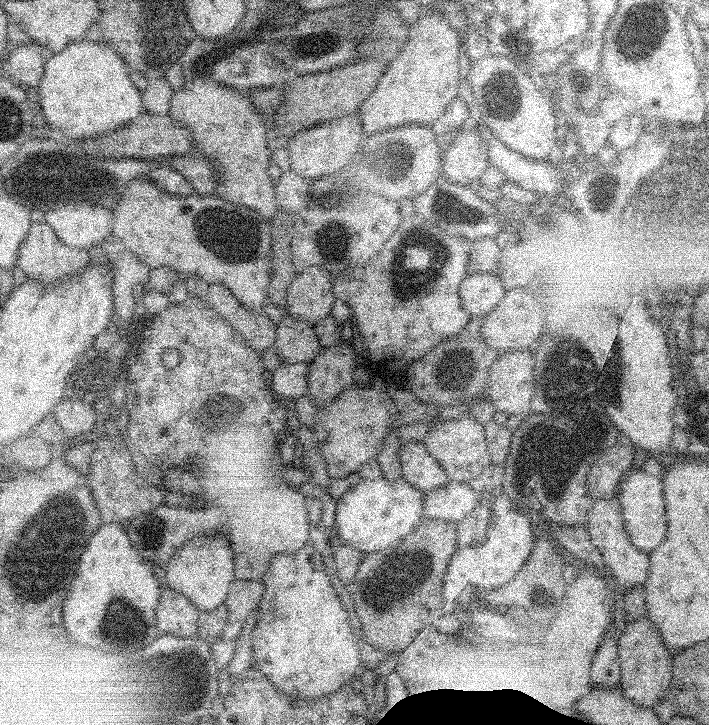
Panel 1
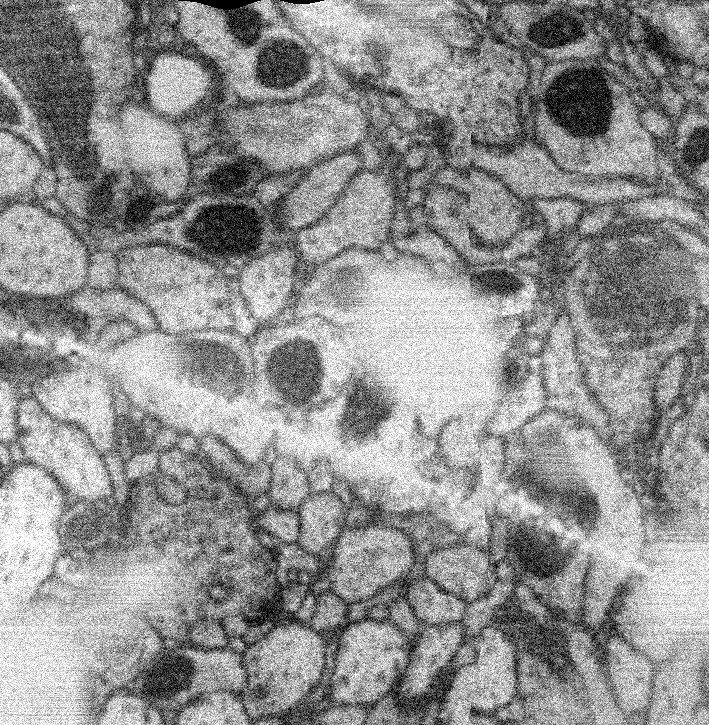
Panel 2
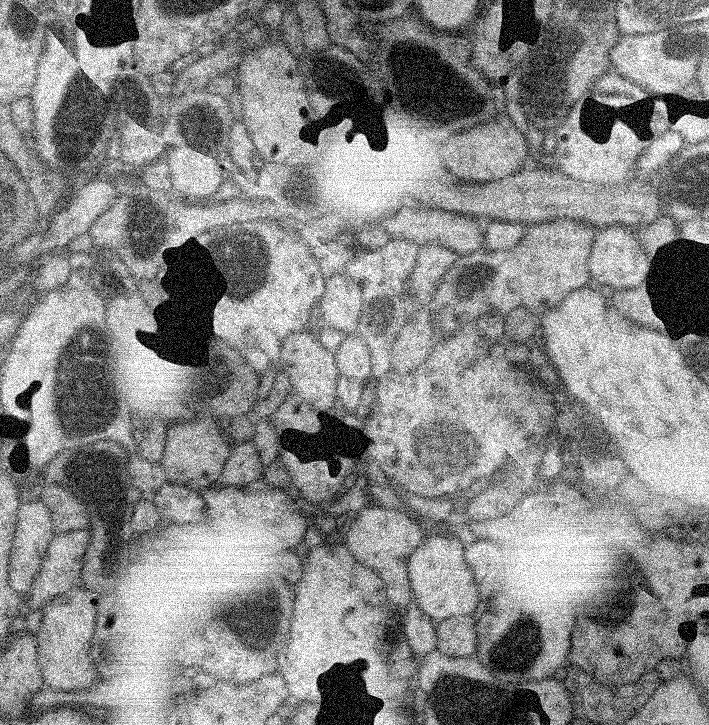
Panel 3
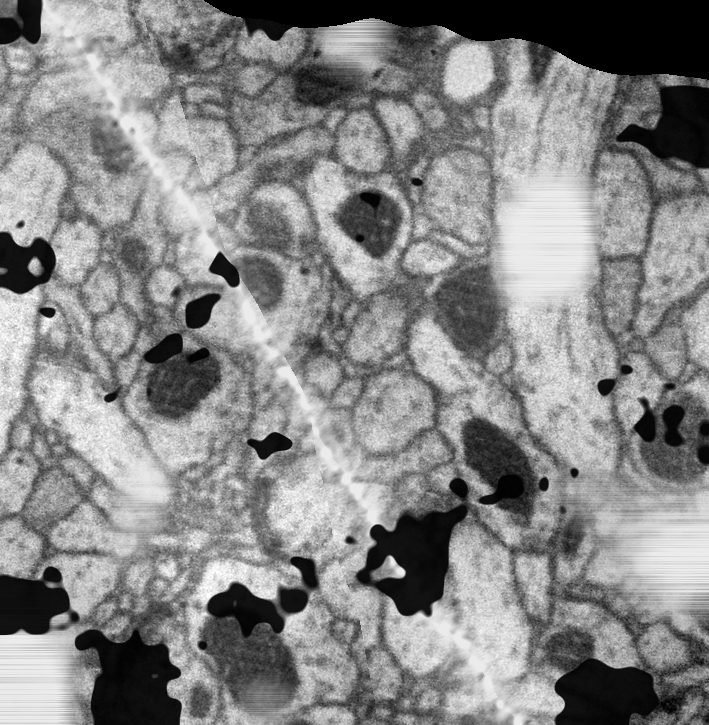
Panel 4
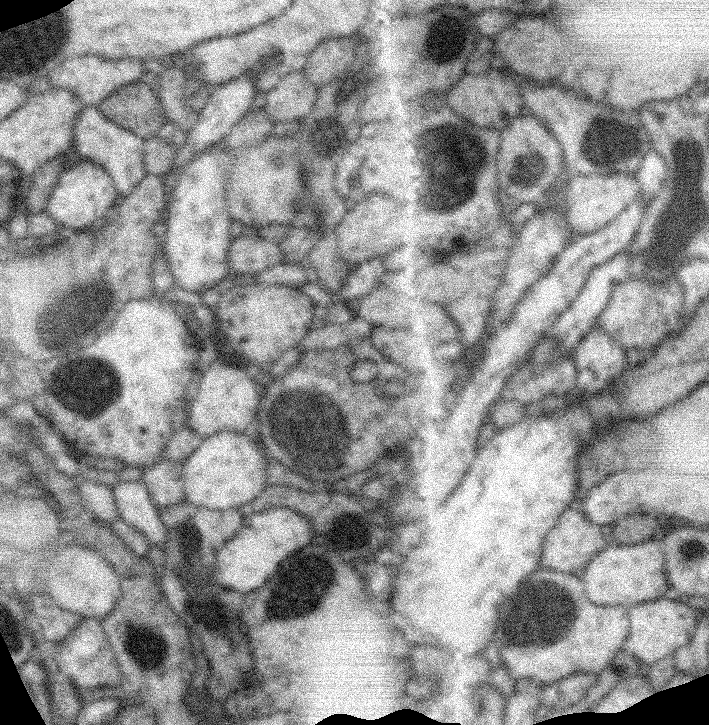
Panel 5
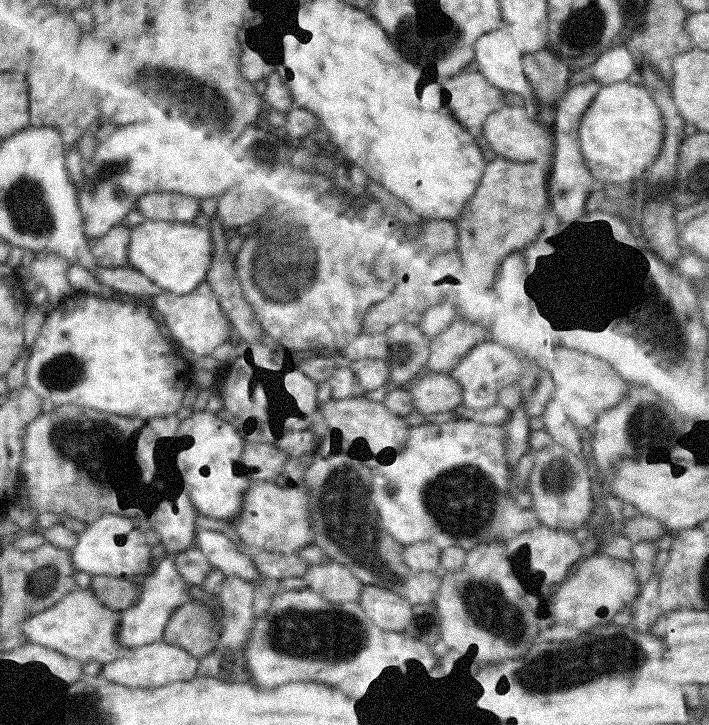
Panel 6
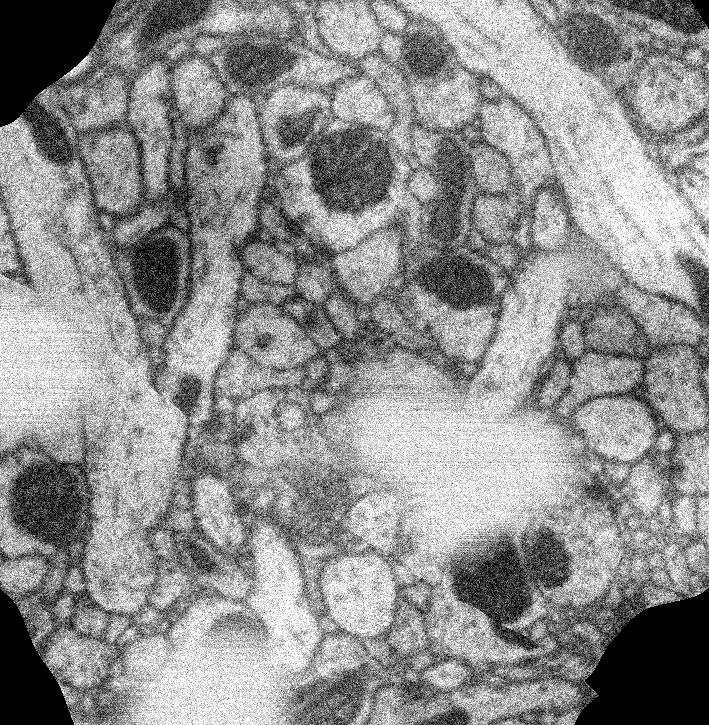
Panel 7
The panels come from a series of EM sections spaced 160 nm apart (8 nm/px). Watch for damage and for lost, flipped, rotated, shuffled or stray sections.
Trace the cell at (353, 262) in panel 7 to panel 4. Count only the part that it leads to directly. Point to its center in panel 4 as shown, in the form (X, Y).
(222, 319)

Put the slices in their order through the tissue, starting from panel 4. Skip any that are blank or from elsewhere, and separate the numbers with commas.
4, 7, 5, 6, 3, 1, 2

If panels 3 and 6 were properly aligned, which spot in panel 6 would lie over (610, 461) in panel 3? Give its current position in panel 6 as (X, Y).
(294, 126)

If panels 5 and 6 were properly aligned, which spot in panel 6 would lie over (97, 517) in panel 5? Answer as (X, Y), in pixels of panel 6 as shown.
(55, 238)

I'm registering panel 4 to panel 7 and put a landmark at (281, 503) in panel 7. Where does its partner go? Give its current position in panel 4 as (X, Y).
(460, 548)

